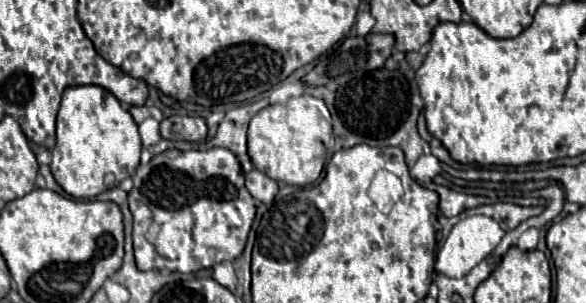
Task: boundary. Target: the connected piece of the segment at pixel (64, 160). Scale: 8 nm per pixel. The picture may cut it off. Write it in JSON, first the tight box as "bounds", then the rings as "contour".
{"bounds":[51,86,141,198],"contour":[[[71,86],[63,92],[63,102],[57,116],[57,144],[51,150],[51,172],[57,184],[73,198],[95,198],[101,192],[117,186],[123,178],[133,176],[139,166],[141,138],[133,116],[121,106],[121,102],[101,86]]]}

